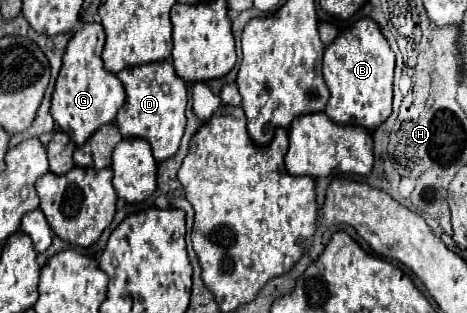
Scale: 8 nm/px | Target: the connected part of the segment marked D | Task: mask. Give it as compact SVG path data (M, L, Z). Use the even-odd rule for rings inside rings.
M167 60L125 68L117 76L125 86L125 104L119 108L115 118L117 128L123 132L123 138L137 136L149 140L157 162L171 158L179 148L185 130L185 106L187 106L185 82L177 78L173 64Z

